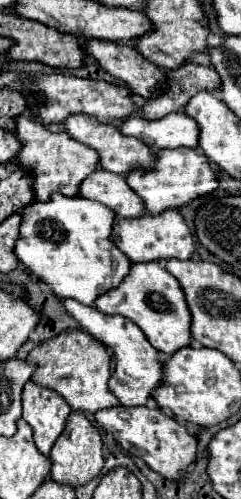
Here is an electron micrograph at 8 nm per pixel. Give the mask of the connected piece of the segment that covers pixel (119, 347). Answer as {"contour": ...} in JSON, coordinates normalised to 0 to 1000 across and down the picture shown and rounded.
{"contour":[[[290,597],[249,601],[249,605],[257,605],[257,617],[332,649],[332,657],[349,657],[373,673],[390,673],[407,685],[423,685],[440,697],[465,701],[481,737],[473,737],[473,749],[465,749],[448,774],[456,774],[456,786],[473,786],[473,794],[498,802],[498,810],[506,814],[606,810],[606,802],[631,794],[631,782],[672,762],[672,729],[656,721],[656,701],[631,697],[631,689],[606,681],[598,665],[531,637],[423,629],[382,613],[324,609],[315,601],[290,601]]]}

